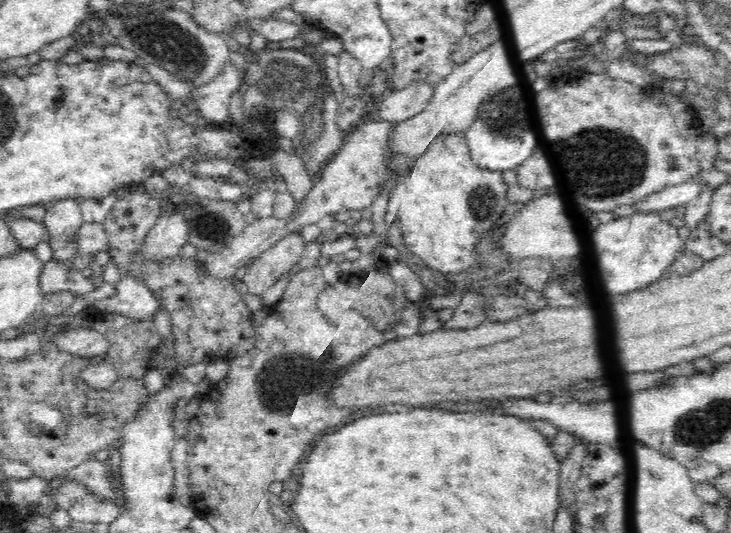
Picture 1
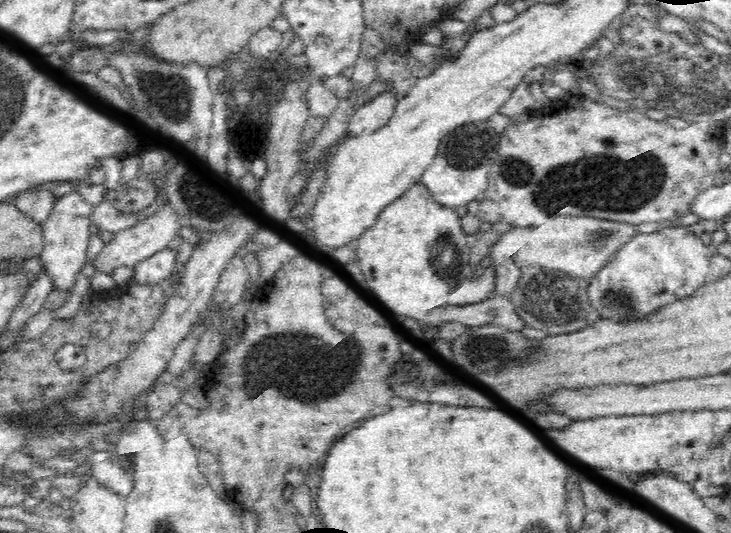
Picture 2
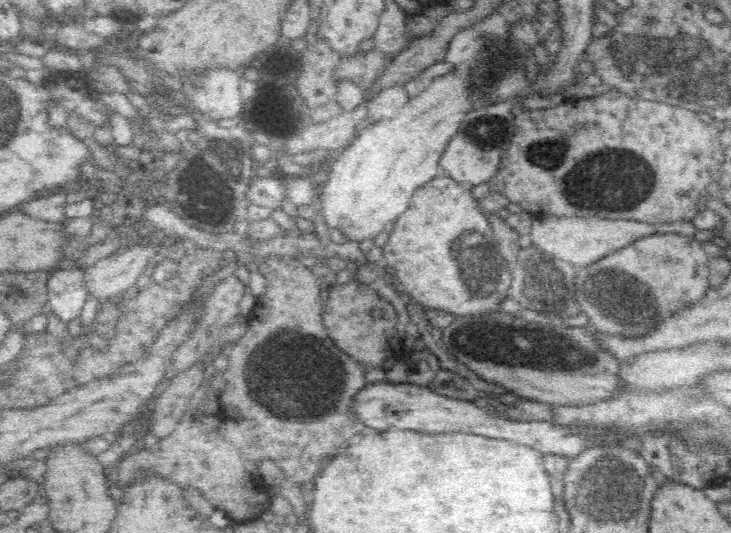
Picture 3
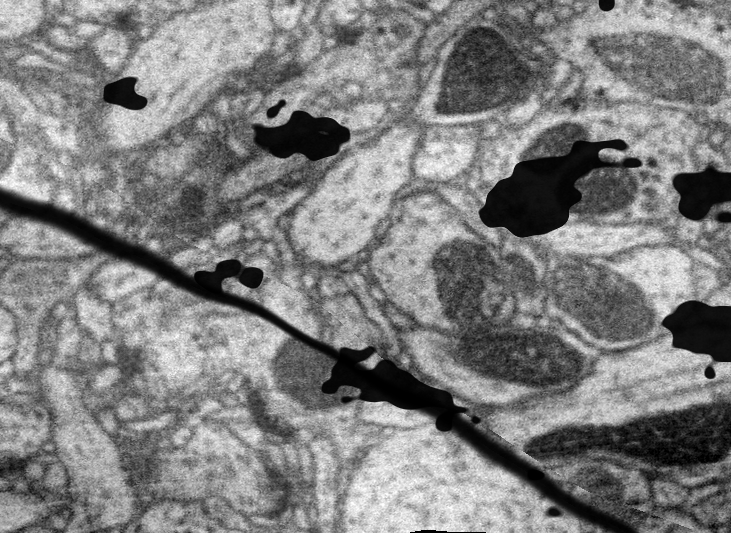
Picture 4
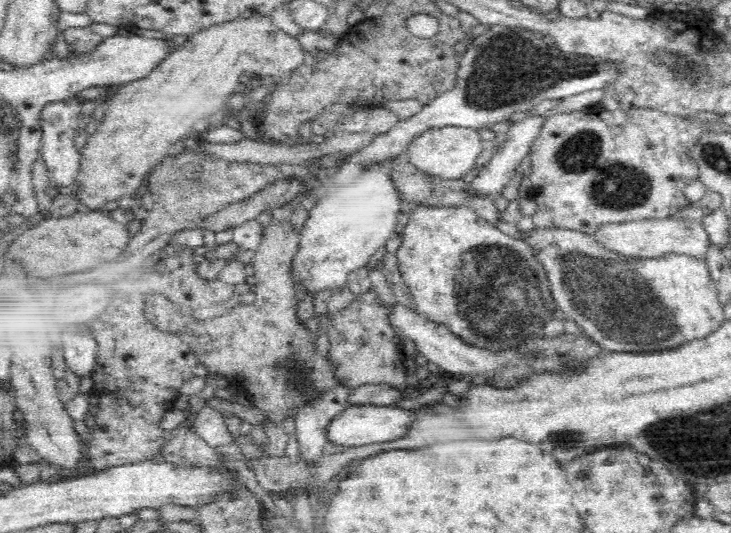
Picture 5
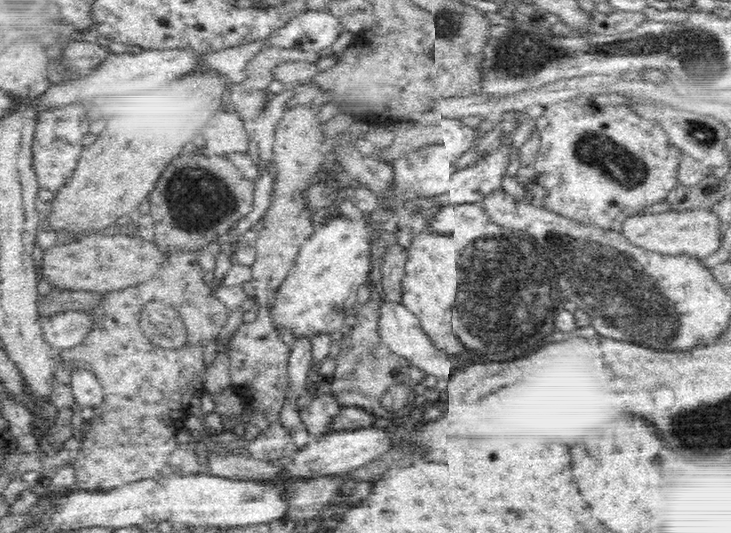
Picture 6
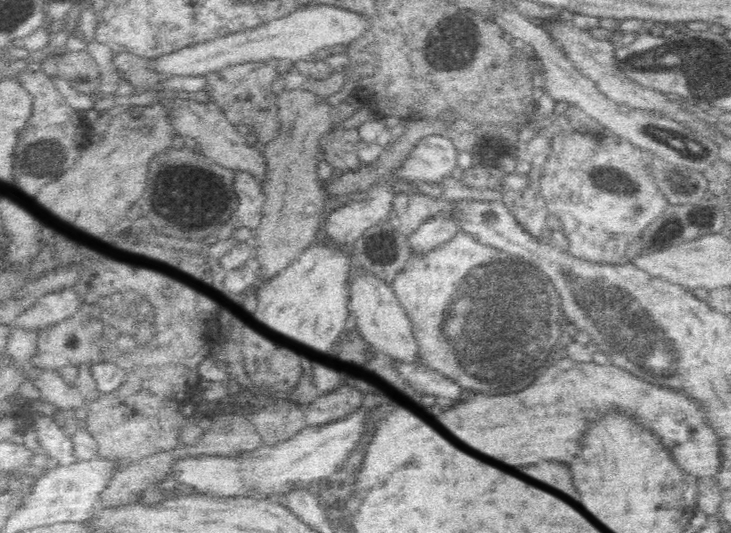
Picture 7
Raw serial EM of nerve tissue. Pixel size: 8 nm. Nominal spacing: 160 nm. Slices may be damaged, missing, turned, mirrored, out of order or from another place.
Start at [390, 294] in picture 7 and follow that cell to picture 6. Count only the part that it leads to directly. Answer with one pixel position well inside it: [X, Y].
[402, 330]

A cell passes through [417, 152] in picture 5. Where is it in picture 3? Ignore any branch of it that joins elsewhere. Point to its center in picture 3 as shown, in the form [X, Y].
[473, 156]

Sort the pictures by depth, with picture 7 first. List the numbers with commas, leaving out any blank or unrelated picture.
7, 6, 5, 4, 3, 2, 1

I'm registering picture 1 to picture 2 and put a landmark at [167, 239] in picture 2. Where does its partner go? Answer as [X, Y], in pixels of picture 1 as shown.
[168, 258]

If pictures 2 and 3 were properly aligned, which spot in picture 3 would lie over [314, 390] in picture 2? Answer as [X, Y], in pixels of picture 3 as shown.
[295, 407]

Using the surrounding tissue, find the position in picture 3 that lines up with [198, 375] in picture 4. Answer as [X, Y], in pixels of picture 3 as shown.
[179, 381]

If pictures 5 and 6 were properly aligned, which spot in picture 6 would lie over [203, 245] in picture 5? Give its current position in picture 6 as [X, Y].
[204, 258]

